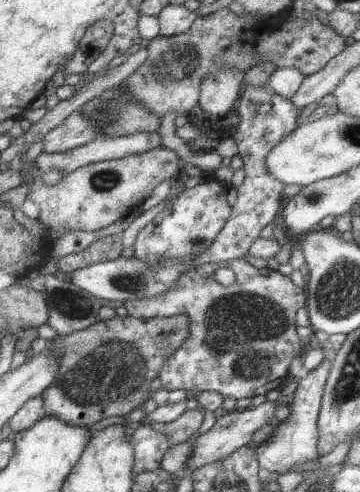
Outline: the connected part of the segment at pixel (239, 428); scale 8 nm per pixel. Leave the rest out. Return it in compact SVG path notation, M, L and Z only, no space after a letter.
M266 401L265 403L261 403L261 405L257 405L255 408L245 408L243 410L233 409L231 412L225 413L225 415L221 415L215 420L208 431L192 440L191 455L185 461L184 470L189 468L193 473L207 464L215 463L233 454L233 451L236 451L238 447L244 446L250 440L251 434L257 428L269 423L268 417L274 416L274 411L277 407L275 401Z

